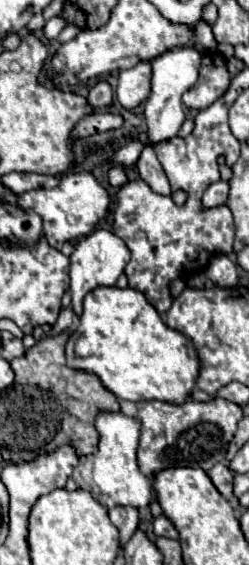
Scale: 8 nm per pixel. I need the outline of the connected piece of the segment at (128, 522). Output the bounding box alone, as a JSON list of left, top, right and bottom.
[108,507,138,545]

